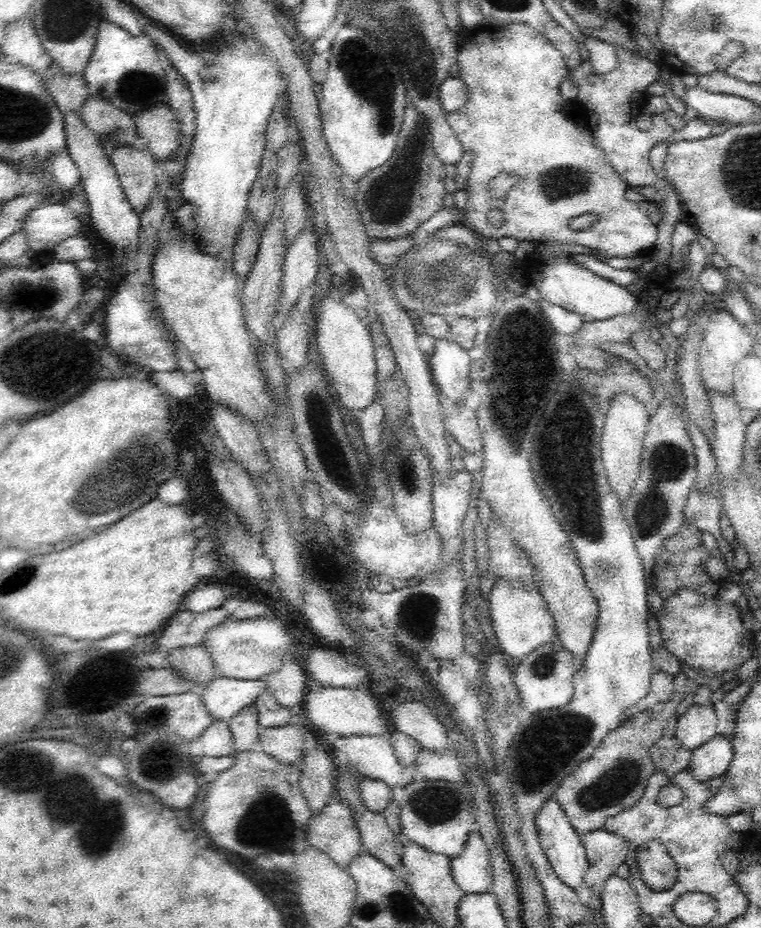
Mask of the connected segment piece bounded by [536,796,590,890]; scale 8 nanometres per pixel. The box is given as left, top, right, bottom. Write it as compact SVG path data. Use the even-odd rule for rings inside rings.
M552 796L542 804L542 810L538 810L538 818L536 818L536 828L538 828L538 838L540 838L540 846L546 852L554 872L558 874L558 878L570 886L570 888L578 888L584 882L586 876L586 868L590 868L588 862L588 854L586 848L582 844L582 838L578 832L574 832L574 828L568 822L568 814L562 810L560 802Z

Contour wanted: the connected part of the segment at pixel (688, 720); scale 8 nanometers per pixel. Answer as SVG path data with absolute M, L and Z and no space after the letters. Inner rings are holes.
M712 702L706 706L692 704L690 710L678 718L676 738L682 744L682 748L694 752L704 742L712 740L718 734L716 728L718 728L718 716L714 712L714 704Z

